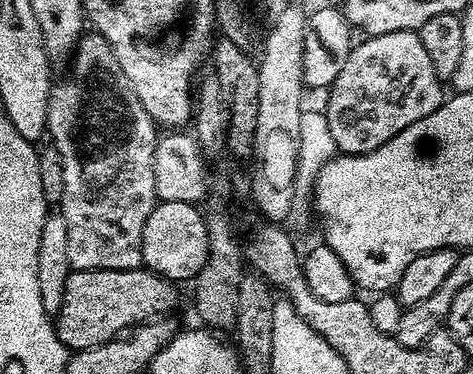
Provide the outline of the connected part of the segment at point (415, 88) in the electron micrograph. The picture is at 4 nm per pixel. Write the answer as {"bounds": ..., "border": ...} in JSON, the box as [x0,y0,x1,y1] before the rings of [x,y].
{"bounds":[323,30,446,156],"border":[[[394,30],[390,34],[378,34],[361,40],[361,44],[359,41],[346,58],[342,70],[338,70],[338,78],[334,78],[331,88],[327,89],[328,108],[323,109],[332,143],[346,156],[361,156],[376,150],[406,130],[406,126],[434,114],[434,110],[438,110],[446,99],[446,92],[440,89],[441,81],[422,47],[419,31]]]}

